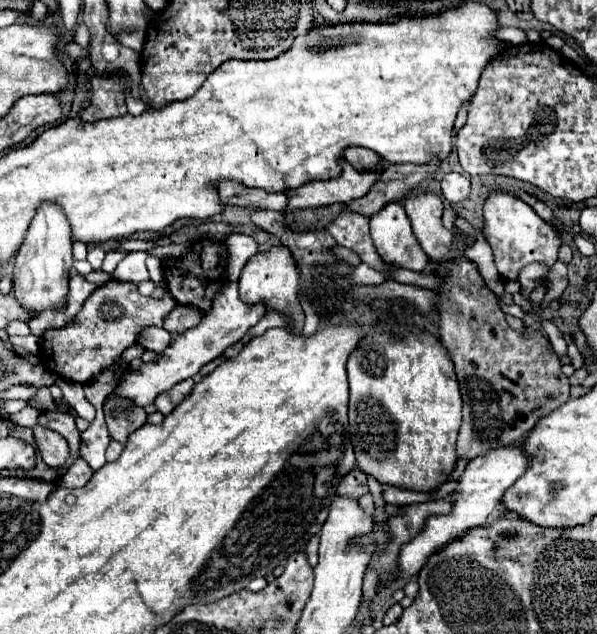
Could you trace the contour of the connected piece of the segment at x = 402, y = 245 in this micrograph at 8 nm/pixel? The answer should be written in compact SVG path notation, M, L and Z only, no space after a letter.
M391 202L371 218L371 238L385 262L409 270L425 270L431 260L415 240L415 234L399 202Z

